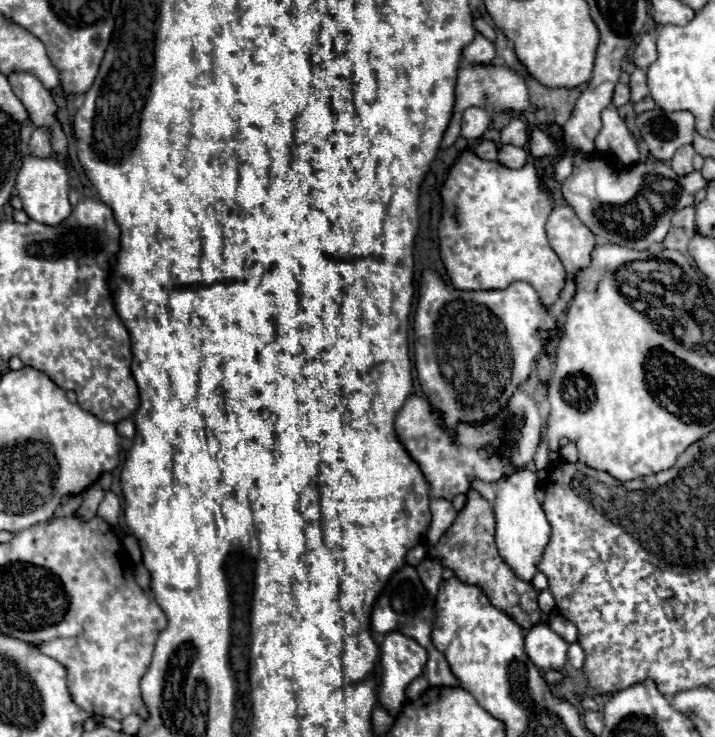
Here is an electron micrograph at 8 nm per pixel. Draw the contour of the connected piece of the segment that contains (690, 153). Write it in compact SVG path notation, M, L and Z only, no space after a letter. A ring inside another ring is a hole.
M688 144L688 146L682 146L682 148L674 154L674 158L670 160L670 164L672 164L672 168L674 168L674 172L676 172L678 176L686 176L686 174L694 172L694 168L692 168L692 158L694 158L694 148Z

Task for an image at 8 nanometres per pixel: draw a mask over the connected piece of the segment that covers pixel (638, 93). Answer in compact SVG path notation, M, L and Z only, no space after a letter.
M636 68L630 76L630 90L632 90L632 102L640 102L648 96L648 84L646 84L646 72L642 68Z

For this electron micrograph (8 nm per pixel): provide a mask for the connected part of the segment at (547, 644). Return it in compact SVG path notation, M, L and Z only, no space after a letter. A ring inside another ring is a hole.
M544 622L532 626L526 632L524 646L526 646L528 658L540 670L548 670L548 668L562 670L566 664L566 648L568 648L566 640L562 640L558 634L554 634L550 630L550 626Z

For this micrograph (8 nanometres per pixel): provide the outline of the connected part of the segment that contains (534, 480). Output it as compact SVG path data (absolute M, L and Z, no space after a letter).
M518 468L518 472L512 472L510 476L502 476L502 480L496 482L496 502L494 502L494 514L496 514L496 546L498 554L506 560L506 564L516 572L518 578L530 582L536 574L536 566L542 558L544 546L550 538L550 524L546 520L546 514L536 500L536 488L540 480L546 478L546 470L532 472L528 468Z

